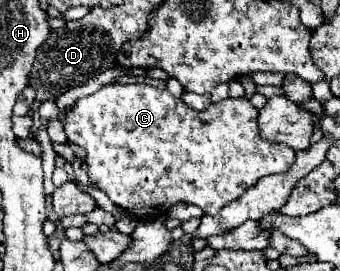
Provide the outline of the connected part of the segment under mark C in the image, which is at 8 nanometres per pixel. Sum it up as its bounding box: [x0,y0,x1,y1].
[60,83,294,217]

